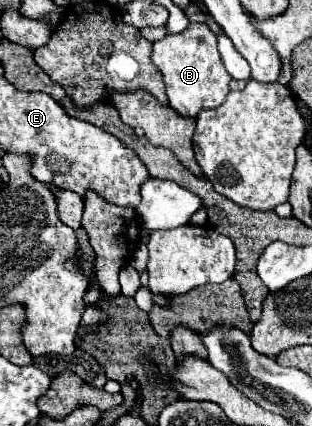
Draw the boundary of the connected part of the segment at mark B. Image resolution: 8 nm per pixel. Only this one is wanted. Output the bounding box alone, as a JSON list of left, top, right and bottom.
[154,23,230,118]

